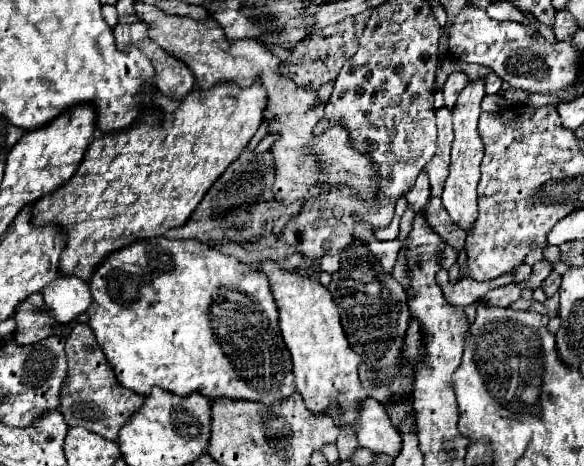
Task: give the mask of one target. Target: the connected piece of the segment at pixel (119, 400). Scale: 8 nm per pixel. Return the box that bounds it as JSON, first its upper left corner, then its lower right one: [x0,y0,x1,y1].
[59,322,143,440]

